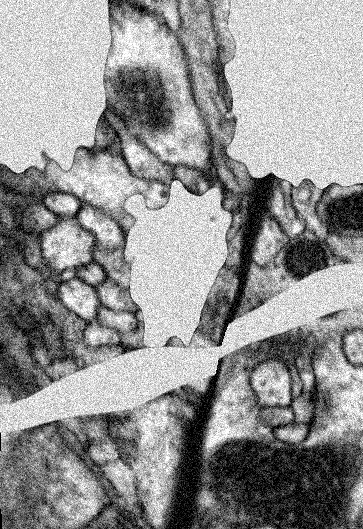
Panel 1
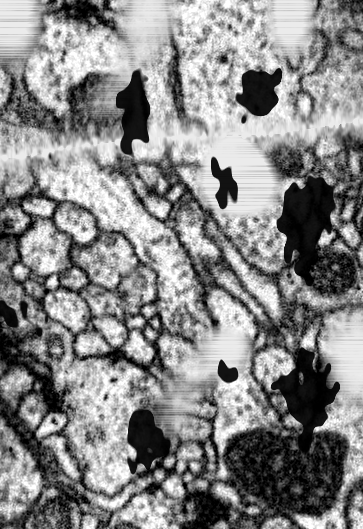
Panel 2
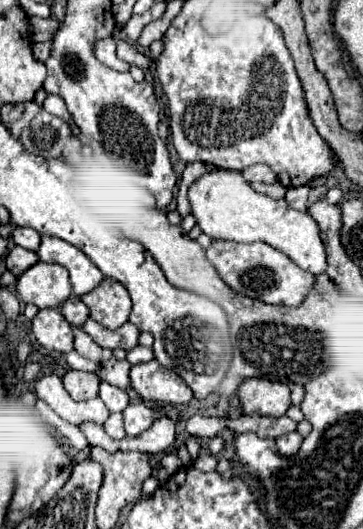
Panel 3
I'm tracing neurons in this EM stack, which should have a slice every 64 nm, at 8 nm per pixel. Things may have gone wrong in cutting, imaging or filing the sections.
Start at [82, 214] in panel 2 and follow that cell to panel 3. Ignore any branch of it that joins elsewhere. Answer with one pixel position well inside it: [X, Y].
[85, 276]

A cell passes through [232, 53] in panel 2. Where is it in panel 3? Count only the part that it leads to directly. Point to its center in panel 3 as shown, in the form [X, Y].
[222, 114]

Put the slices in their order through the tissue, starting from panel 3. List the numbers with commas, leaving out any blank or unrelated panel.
3, 1, 2

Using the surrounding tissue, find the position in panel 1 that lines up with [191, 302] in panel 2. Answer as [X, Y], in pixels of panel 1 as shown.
[213, 297]

